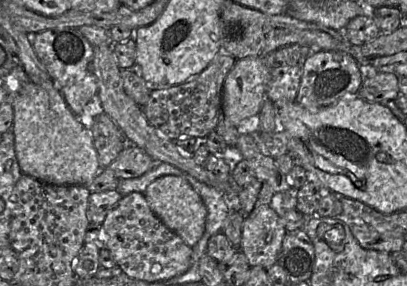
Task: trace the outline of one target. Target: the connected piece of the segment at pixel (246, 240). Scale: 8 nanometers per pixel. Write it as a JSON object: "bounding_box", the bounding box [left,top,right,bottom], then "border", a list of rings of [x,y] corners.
{"bounding_box":[239,206,286,269],"border":[[[261,206],[245,216],[239,250],[250,267],[269,269],[278,262],[286,234],[280,209]]]}

